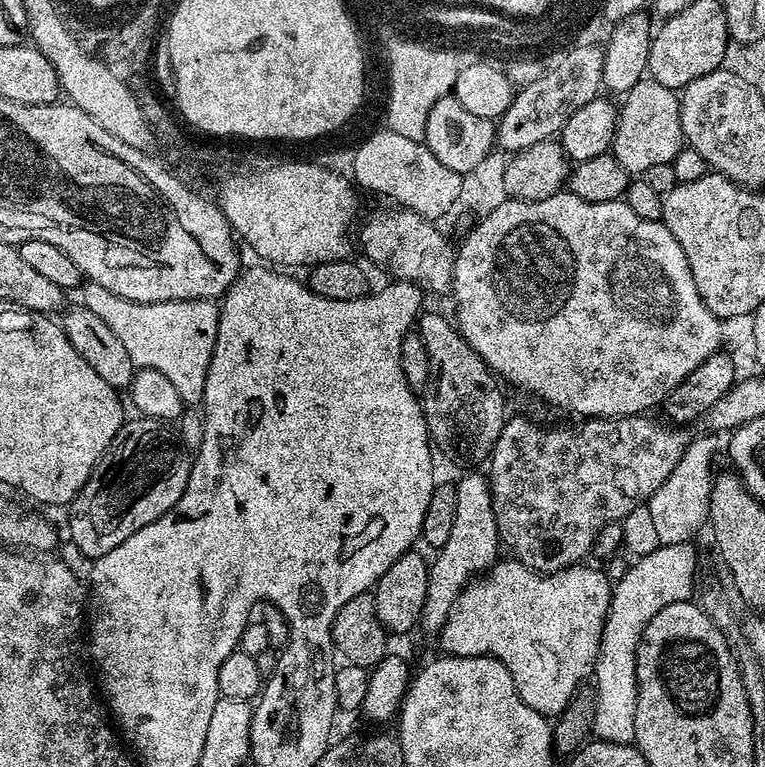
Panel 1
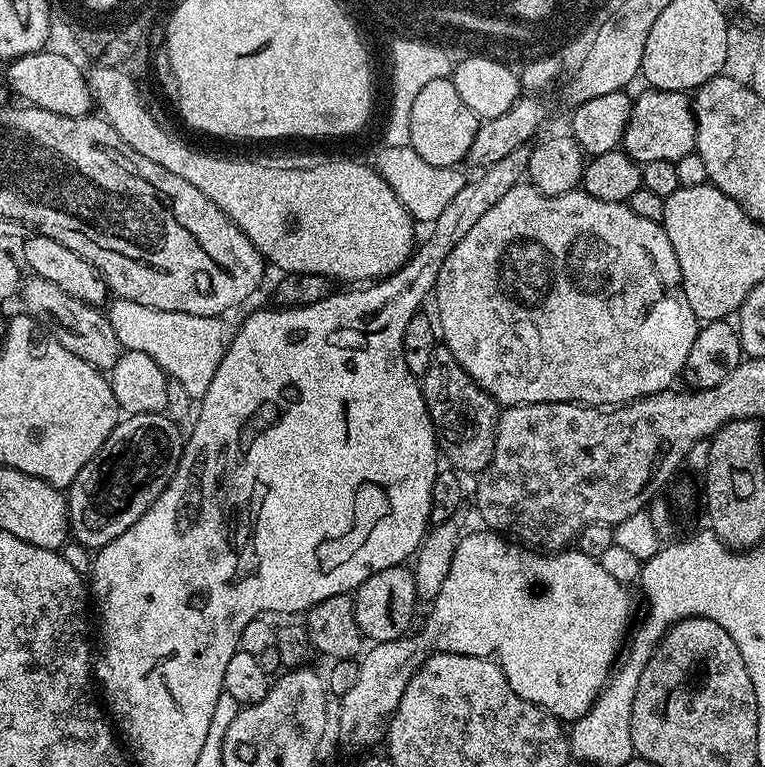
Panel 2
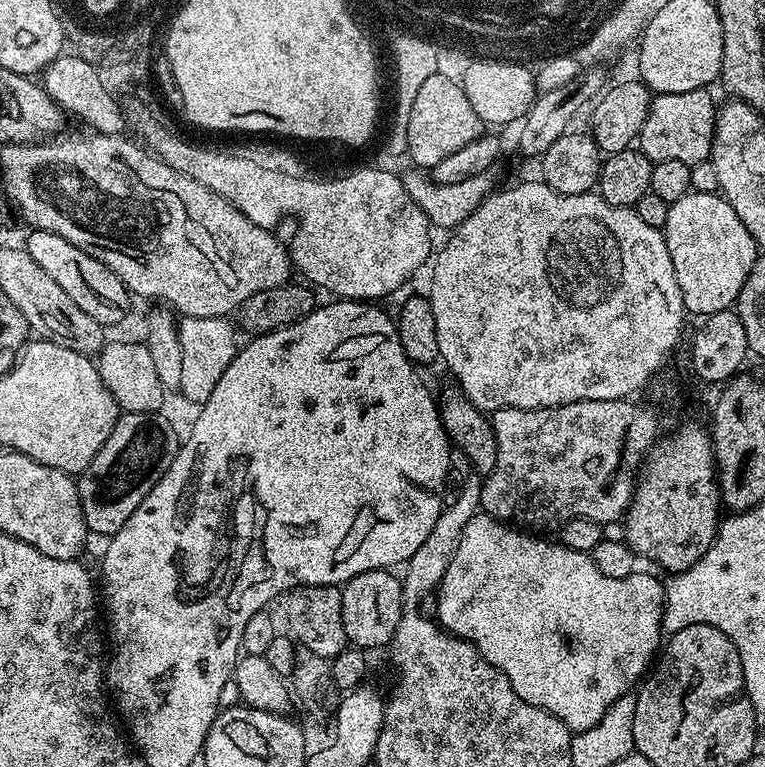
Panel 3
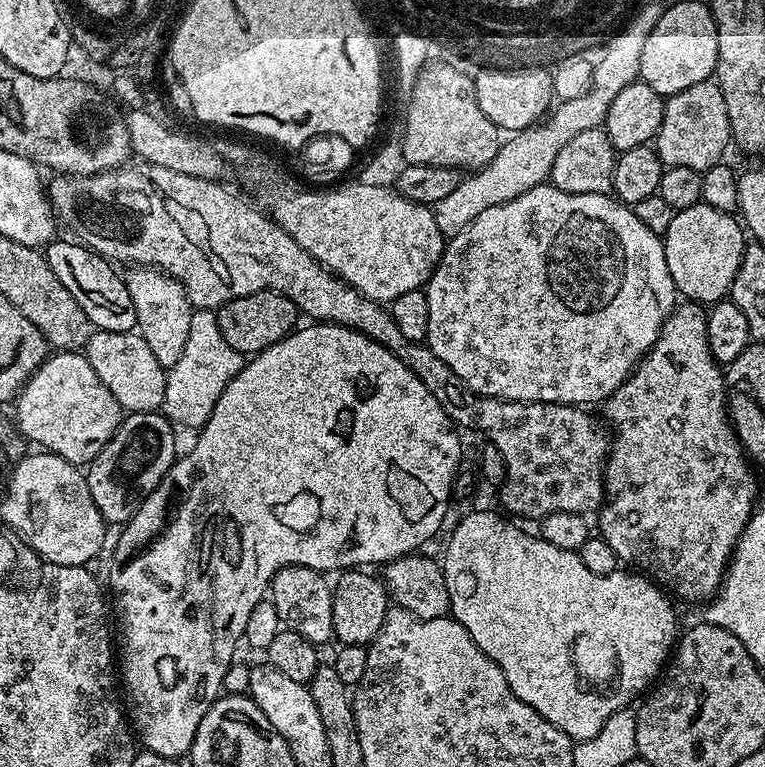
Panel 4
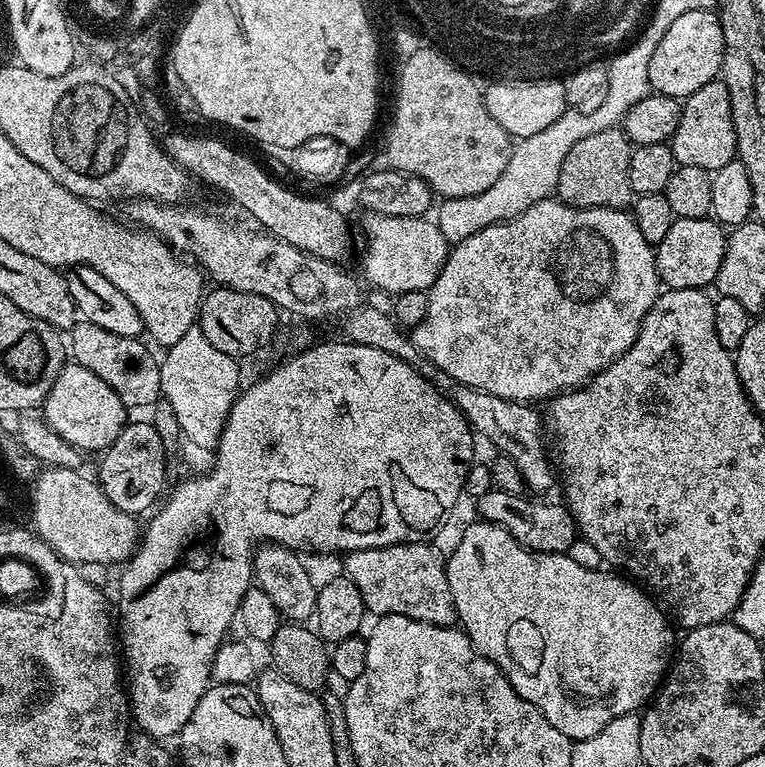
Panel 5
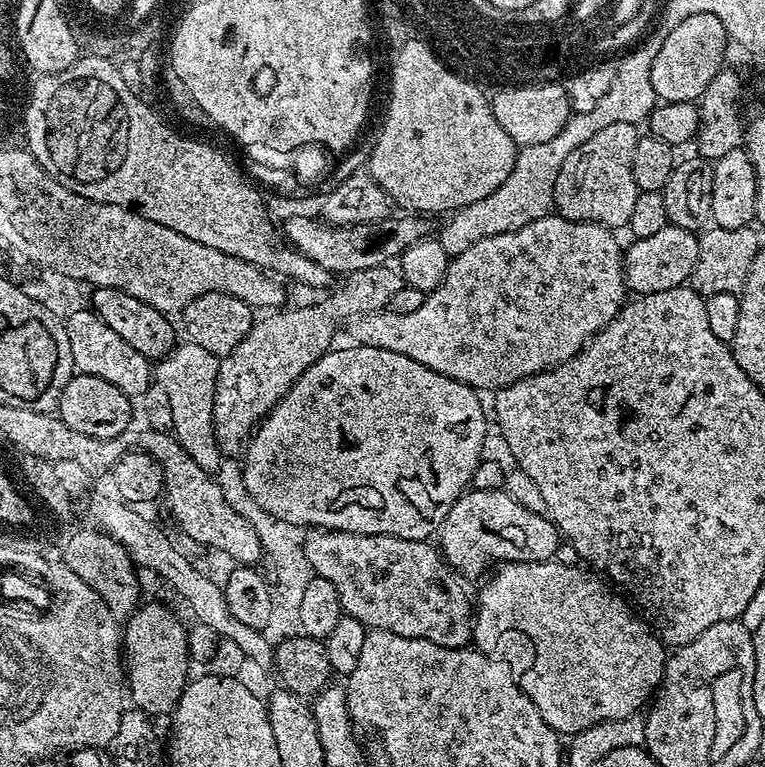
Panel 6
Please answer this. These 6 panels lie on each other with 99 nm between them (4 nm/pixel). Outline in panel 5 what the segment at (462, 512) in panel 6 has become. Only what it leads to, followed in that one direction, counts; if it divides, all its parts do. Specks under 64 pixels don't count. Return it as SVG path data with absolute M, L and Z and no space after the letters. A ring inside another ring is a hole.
M495 490L479 497L479 515L492 524L500 524L529 552L562 552L578 539L576 520L563 503L543 504L543 499L528 500L527 495L515 496Z

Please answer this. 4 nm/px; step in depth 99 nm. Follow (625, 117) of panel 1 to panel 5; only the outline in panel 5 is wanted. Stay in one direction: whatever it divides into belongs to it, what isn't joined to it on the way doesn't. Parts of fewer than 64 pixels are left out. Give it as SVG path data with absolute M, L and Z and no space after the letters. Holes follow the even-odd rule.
M720 78L706 82L702 90L683 97L678 126L670 147L679 166L698 166L714 173L737 159L735 126L732 125L730 94Z

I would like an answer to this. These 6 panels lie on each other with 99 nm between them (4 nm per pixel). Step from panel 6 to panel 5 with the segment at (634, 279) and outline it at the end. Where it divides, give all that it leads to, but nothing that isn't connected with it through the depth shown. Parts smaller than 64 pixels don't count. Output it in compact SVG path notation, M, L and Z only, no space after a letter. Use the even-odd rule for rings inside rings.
M678 218L666 238L655 245L656 269L668 288L707 289L715 285L718 266L722 266L726 232L711 218Z

